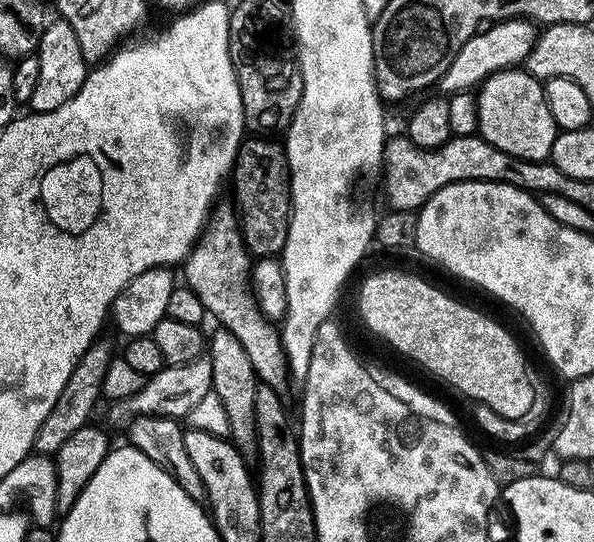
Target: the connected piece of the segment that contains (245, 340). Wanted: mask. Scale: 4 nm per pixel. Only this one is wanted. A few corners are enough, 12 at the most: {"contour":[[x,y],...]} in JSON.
{"contour":[[219,207],[184,265],[185,287],[265,387],[292,385],[281,331],[252,287],[235,209]]}

